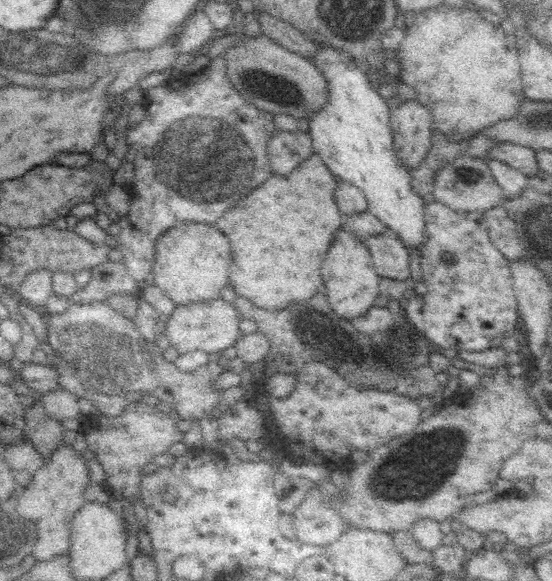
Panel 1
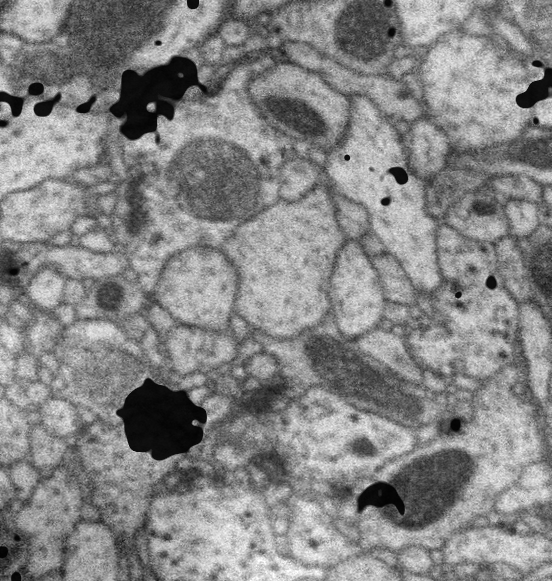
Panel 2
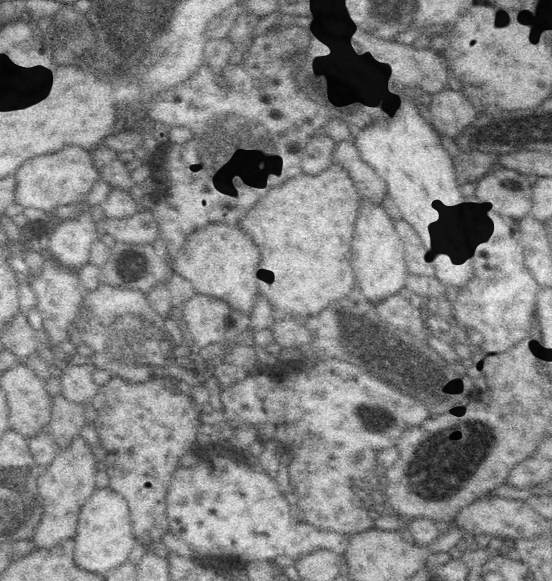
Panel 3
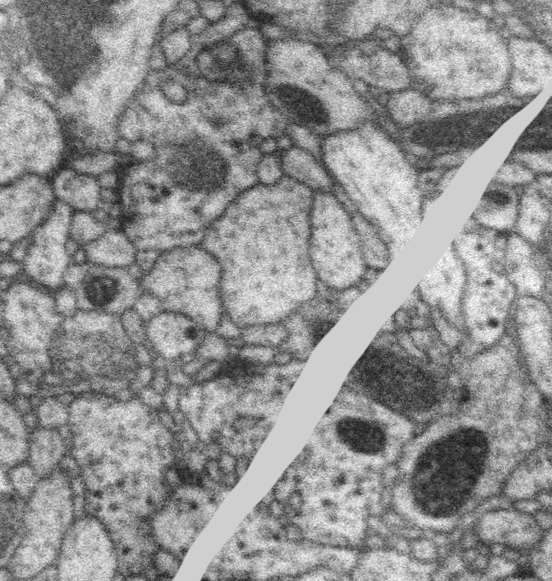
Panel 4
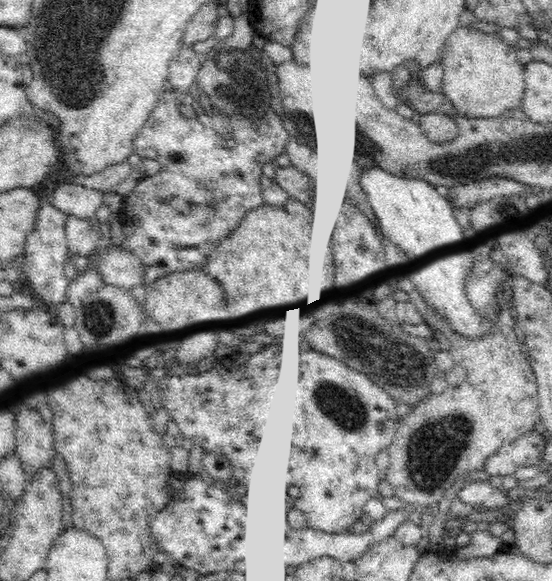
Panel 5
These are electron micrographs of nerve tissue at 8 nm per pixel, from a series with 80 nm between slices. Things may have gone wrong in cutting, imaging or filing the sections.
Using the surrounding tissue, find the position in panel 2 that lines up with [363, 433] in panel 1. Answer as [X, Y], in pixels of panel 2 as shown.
[362, 456]

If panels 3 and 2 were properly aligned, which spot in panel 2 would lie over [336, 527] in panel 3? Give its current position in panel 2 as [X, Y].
[321, 558]

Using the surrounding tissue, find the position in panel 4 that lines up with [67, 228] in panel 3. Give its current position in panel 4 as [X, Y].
[37, 253]

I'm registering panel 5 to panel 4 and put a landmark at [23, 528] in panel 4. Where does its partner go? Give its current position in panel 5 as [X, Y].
[14, 525]

